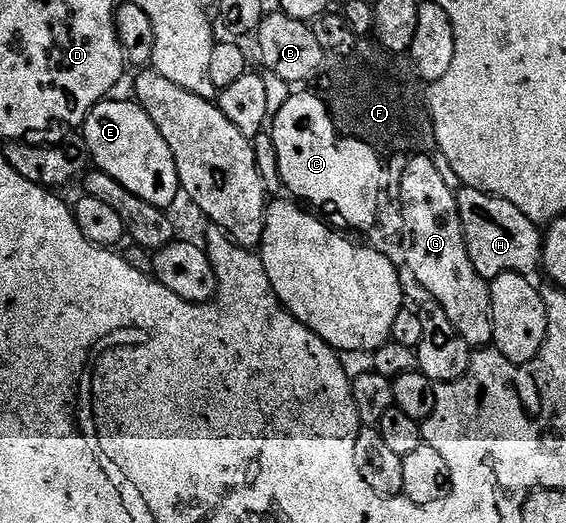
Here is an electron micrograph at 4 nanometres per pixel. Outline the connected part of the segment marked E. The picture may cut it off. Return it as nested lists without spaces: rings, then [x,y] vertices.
[[[114,98],[97,103],[80,128],[80,134],[86,138],[84,147],[90,153],[93,166],[120,181],[120,185],[124,185],[128,193],[136,193],[140,201],[170,209],[178,195],[180,199],[180,184],[168,141],[160,137],[160,129],[152,125],[152,117],[148,117],[146,110],[139,107],[137,102],[125,103],[122,99]]]

